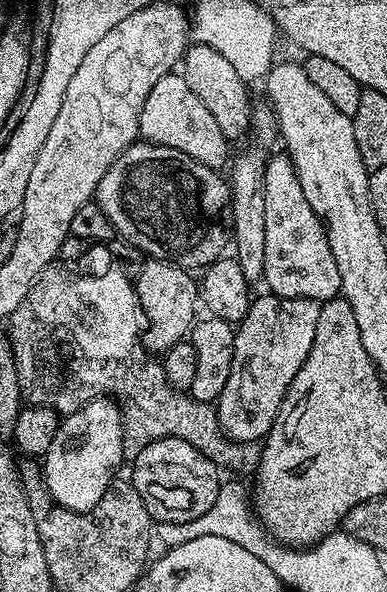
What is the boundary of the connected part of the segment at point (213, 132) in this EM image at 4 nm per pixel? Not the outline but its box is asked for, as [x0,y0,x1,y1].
[138,74,227,170]

